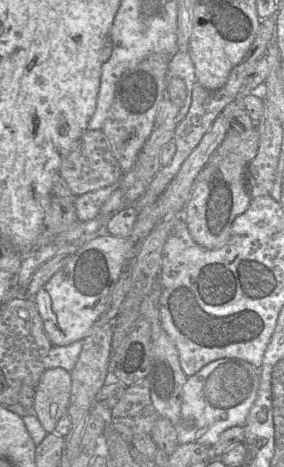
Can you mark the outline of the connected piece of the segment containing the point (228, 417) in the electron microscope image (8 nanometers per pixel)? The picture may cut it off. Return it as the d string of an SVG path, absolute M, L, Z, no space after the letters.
M225 357L203 366L198 372L187 377L182 391L181 415L175 424L179 444L197 443L212 446L220 434L233 426L244 425L253 406L260 384L261 367L234 357Z

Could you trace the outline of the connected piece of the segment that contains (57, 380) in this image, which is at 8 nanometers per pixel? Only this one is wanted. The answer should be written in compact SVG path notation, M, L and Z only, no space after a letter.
M63 368L45 370L36 387L33 412L46 432L55 432L60 418L68 412L72 379Z

